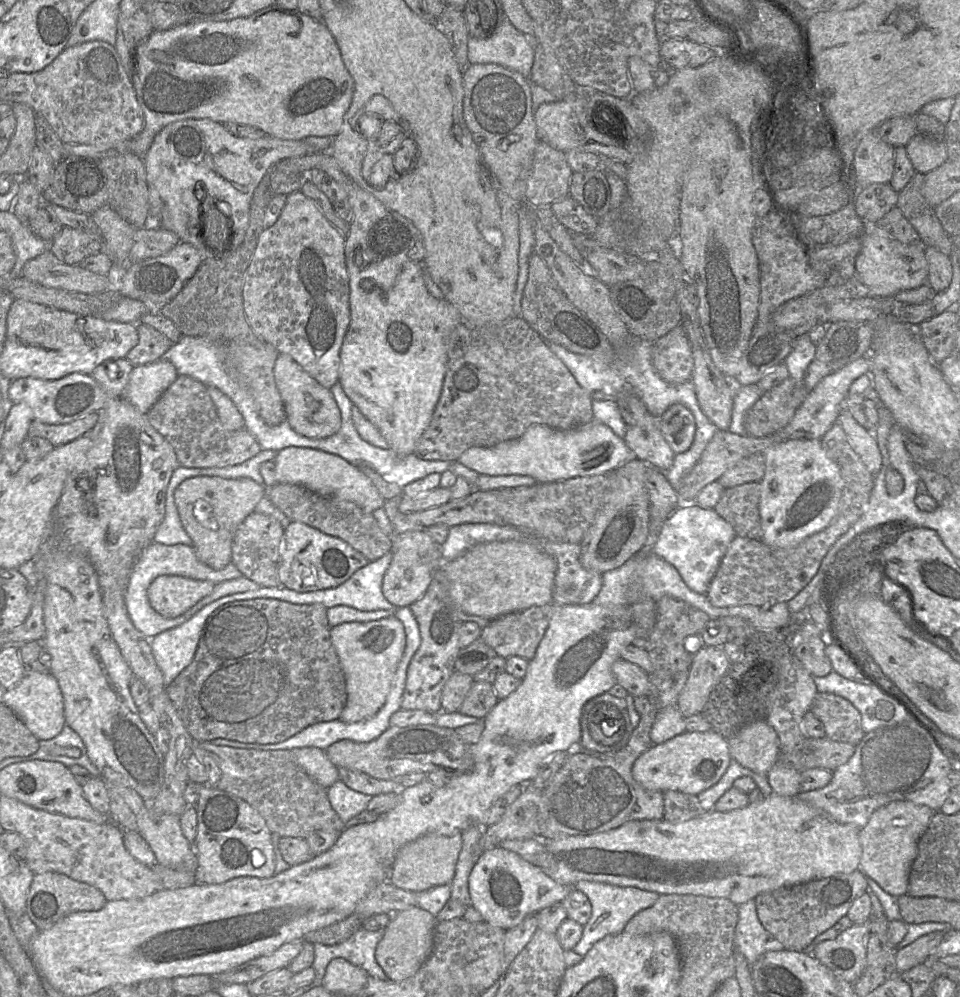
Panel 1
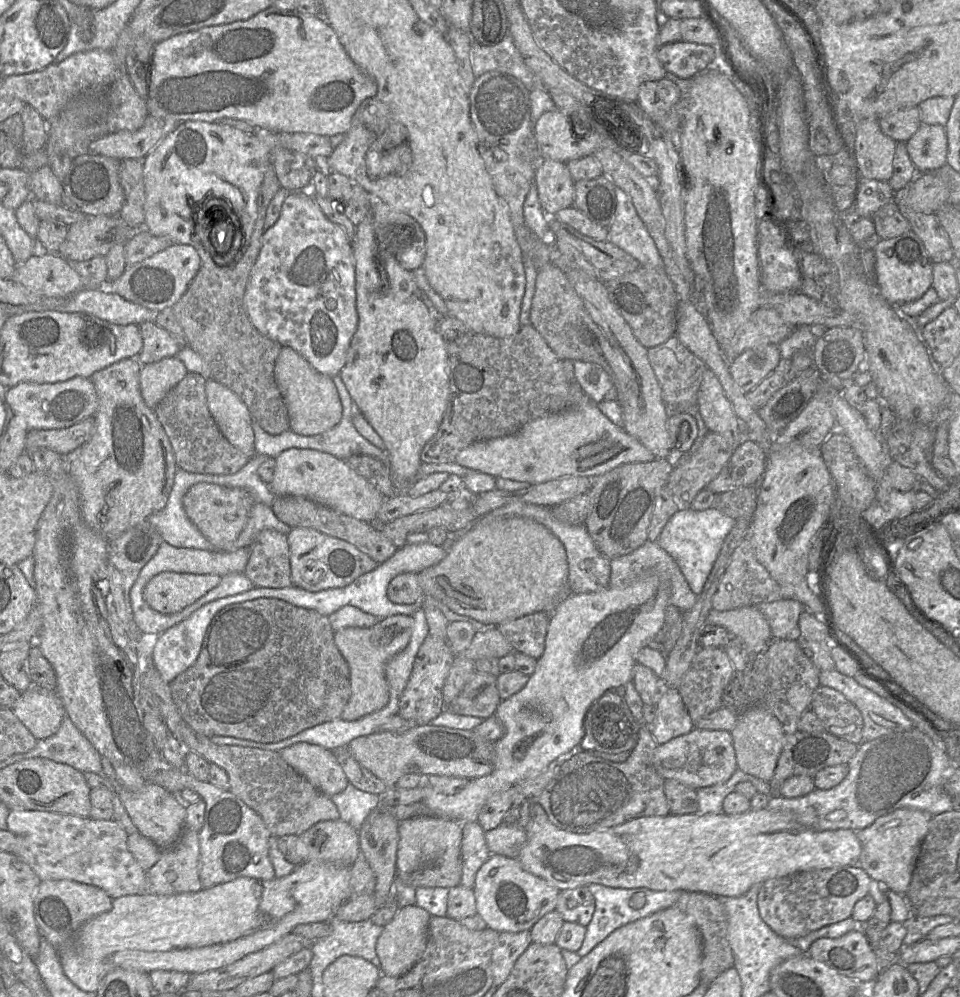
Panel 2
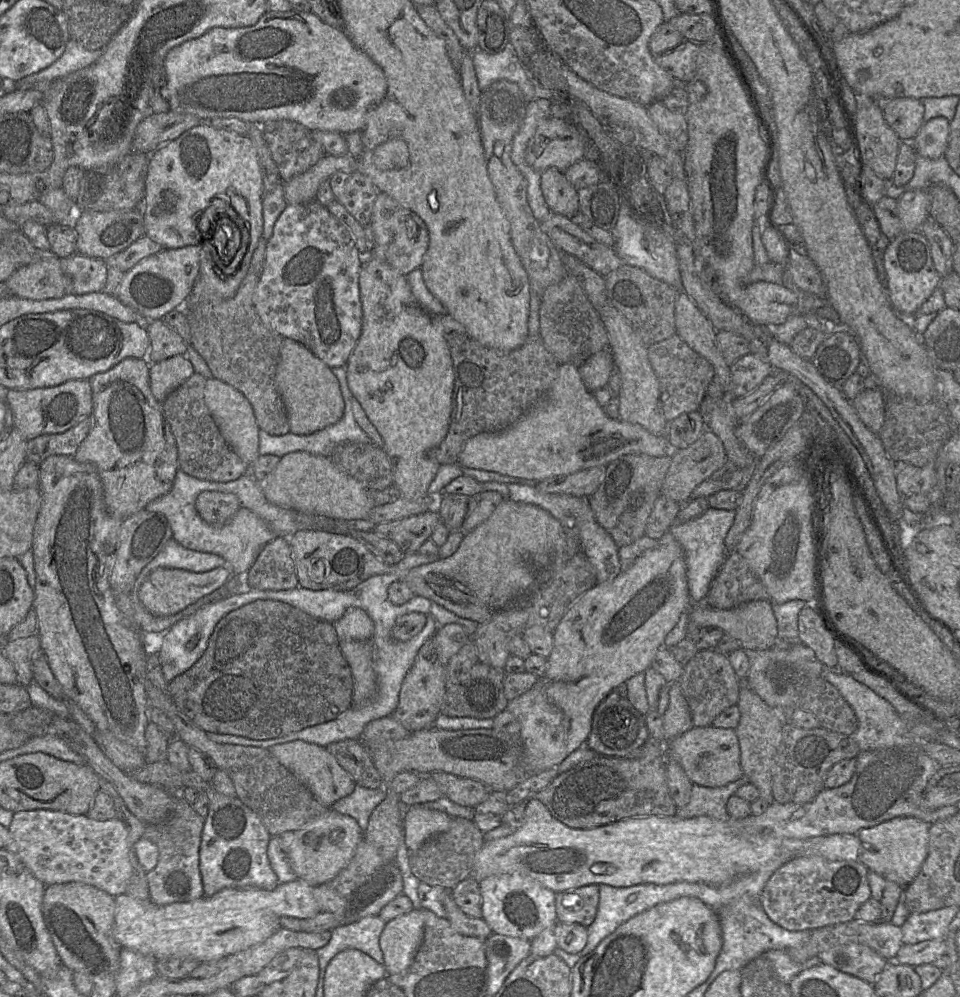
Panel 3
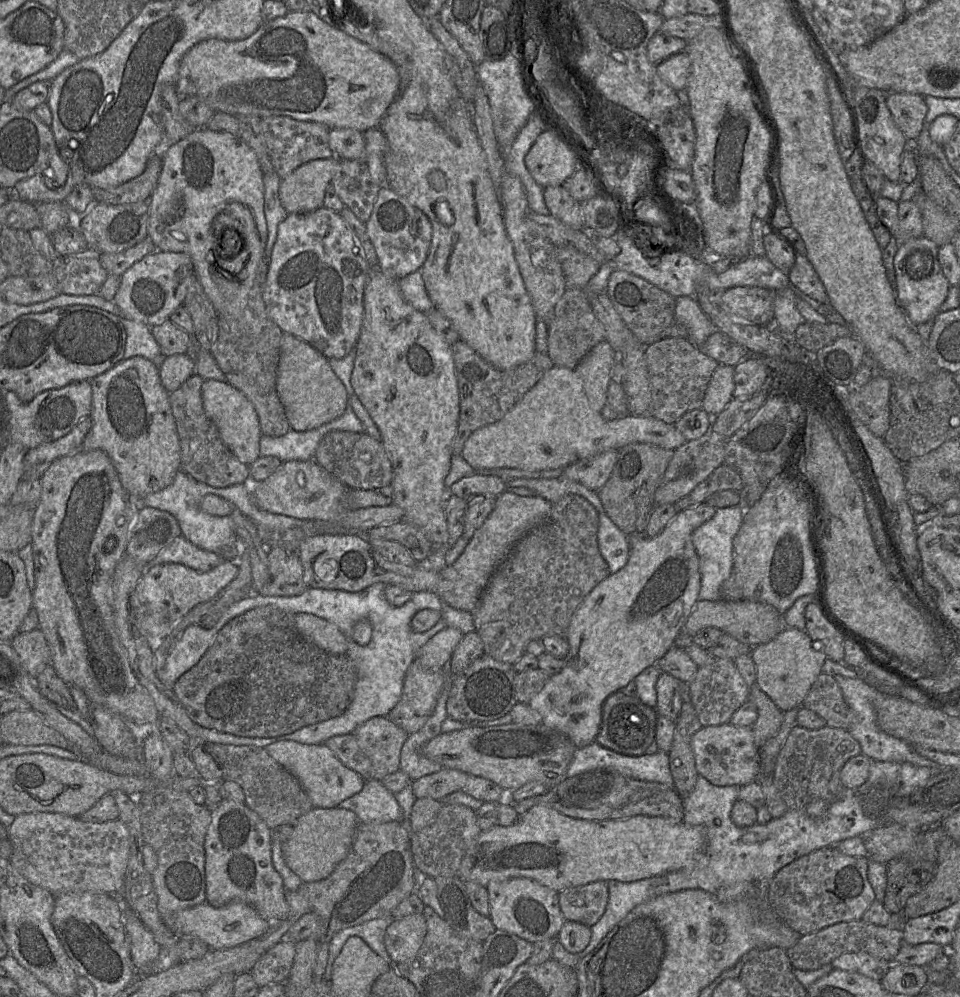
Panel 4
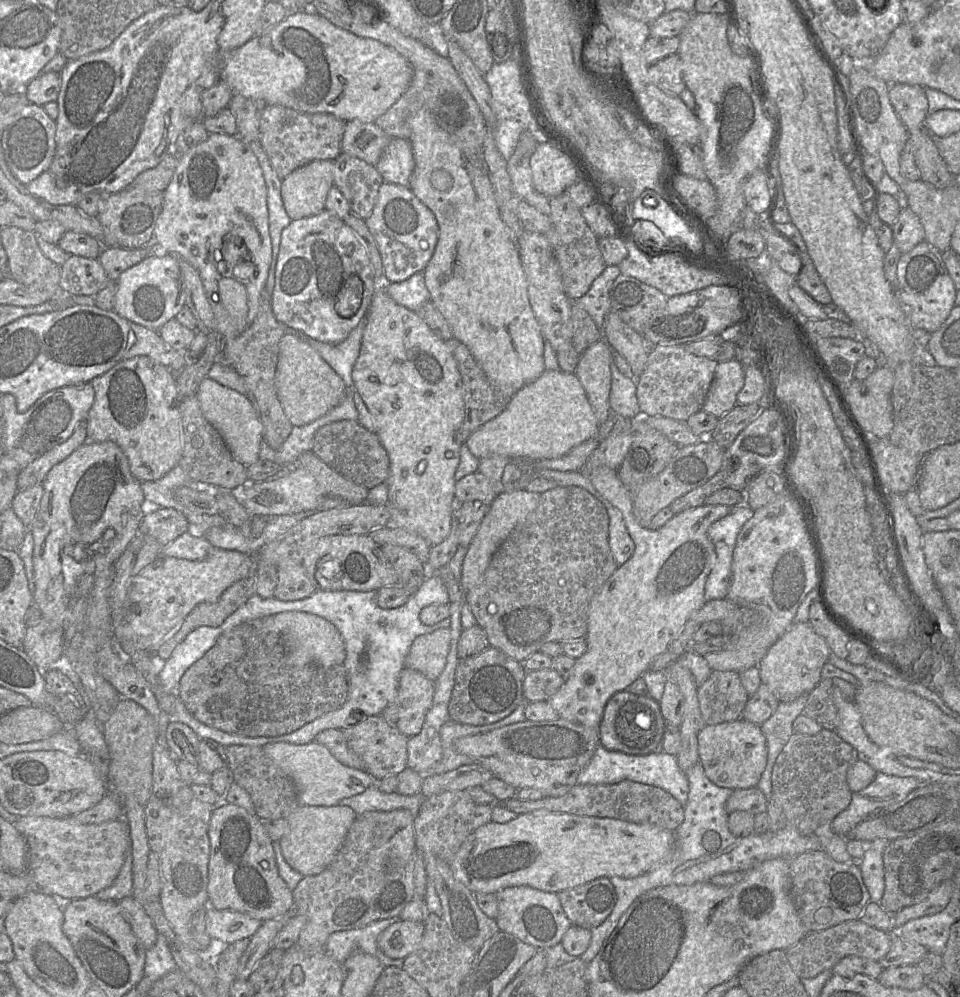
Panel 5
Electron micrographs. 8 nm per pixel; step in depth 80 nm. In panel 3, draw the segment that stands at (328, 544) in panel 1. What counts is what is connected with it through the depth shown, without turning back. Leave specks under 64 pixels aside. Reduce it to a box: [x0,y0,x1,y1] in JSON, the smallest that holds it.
[290,530,389,590]

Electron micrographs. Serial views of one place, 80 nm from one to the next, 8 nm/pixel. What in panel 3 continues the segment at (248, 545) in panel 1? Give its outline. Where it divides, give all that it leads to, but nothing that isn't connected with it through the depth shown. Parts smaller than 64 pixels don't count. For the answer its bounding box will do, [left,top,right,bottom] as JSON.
[246,536,298,590]

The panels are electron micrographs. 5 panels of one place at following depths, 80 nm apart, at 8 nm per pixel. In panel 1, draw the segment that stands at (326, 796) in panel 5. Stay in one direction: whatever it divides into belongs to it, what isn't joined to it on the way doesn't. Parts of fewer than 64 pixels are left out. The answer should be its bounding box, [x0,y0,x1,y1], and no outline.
[291,747,340,789]

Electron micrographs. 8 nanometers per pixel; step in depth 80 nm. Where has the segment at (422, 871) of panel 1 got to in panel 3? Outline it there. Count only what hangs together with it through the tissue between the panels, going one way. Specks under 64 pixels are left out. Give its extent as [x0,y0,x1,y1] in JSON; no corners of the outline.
[403,804,452,853]

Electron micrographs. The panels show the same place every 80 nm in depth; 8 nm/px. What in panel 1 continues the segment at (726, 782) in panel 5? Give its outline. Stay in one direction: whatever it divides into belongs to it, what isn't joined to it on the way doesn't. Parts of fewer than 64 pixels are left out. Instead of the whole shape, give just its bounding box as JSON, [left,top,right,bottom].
[632,732,730,796]

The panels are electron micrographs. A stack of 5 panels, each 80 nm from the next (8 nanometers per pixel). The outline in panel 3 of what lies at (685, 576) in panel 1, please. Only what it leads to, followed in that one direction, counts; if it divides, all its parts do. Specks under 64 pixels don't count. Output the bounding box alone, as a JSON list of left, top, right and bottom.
[672,507,736,605]

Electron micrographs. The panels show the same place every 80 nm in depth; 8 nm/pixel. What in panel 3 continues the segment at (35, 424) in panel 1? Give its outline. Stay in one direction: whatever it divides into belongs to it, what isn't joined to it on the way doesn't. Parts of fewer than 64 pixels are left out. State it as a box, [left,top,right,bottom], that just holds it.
[26,417,92,466]

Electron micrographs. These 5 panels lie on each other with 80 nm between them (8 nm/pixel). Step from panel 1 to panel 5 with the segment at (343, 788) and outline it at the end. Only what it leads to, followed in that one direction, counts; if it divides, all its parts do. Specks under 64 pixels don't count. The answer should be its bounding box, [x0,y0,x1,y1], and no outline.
[338,783,424,817]

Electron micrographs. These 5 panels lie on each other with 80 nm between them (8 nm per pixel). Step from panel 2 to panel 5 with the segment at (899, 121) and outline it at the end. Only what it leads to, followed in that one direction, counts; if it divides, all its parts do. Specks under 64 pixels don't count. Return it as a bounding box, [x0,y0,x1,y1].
[889,84,928,130]

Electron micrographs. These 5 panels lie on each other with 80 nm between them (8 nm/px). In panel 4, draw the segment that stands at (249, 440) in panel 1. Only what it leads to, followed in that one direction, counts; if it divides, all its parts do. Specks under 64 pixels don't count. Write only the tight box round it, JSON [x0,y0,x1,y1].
[169,374,250,488]

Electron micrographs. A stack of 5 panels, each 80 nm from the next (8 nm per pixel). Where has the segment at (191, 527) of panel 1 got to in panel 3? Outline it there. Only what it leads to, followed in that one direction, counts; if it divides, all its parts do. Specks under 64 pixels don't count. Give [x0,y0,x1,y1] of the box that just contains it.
[195,491,241,527]

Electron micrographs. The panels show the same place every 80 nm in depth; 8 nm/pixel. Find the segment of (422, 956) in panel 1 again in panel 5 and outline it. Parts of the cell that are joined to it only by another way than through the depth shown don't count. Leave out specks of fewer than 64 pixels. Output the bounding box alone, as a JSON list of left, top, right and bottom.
[377,920,424,959]

